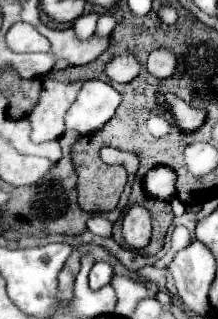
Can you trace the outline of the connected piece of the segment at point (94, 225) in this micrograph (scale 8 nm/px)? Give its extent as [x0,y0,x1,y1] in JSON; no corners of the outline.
[88,216,112,236]

